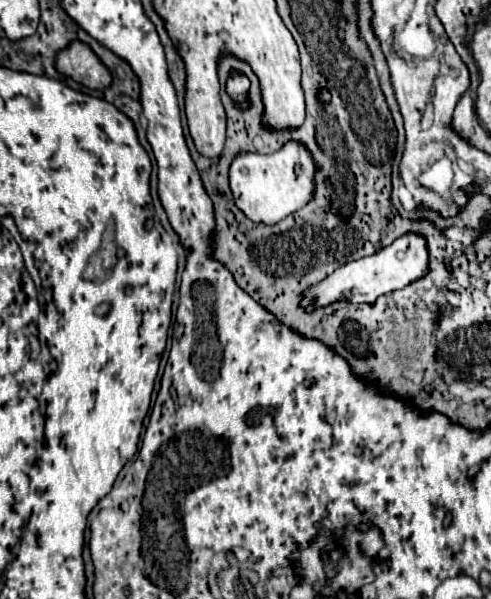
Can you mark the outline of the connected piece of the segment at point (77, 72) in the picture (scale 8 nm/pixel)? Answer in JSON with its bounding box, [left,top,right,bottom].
[55,41,111,89]

